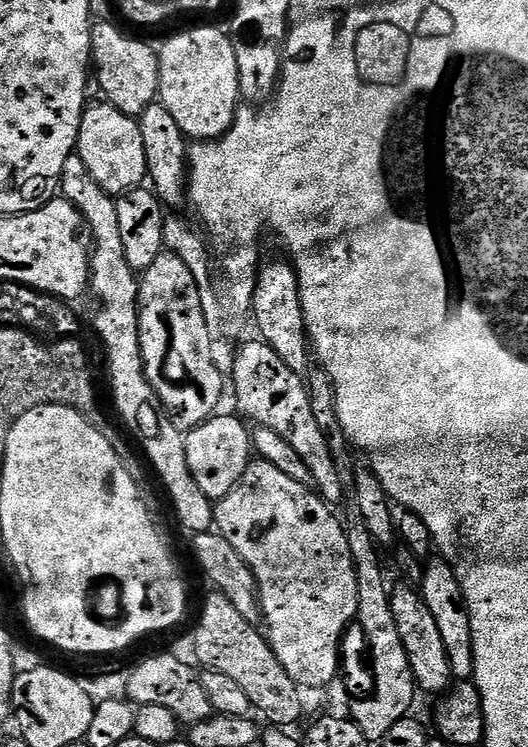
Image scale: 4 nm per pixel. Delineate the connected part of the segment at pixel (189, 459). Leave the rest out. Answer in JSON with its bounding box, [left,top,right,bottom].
[184,415,254,502]

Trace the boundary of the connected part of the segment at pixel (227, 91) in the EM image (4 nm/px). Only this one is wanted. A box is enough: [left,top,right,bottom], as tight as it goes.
[159,28,242,141]

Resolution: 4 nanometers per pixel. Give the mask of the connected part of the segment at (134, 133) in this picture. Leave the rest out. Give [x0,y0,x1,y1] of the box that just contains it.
[75,100,148,195]

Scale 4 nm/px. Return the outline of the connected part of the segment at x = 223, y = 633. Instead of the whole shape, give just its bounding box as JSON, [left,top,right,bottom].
[195,590,306,729]

